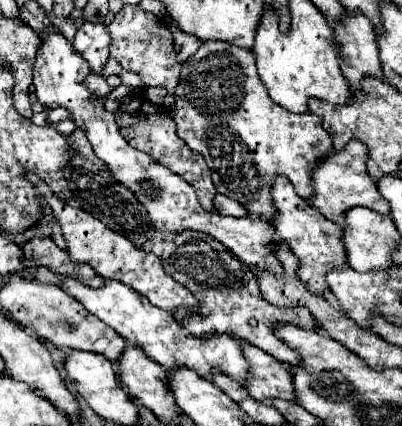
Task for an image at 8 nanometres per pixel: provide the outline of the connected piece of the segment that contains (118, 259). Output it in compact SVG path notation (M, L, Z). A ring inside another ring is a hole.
M26 173L26 177L42 193L44 201L54 211L54 217L62 227L62 235L64 235L68 253L74 261L90 263L92 269L98 275L102 275L104 279L122 281L124 285L128 285L134 291L148 297L150 303L154 303L156 307L162 307L166 311L172 311L176 307L196 307L198 305L196 297L184 285L180 285L178 281L174 281L170 275L164 273L162 263L156 255L152 255L152 253L148 255L146 251L134 247L130 241L126 241L126 237L122 237L122 233L114 233L112 229L106 229L106 225L102 225L102 221L98 221L96 217L92 217L90 213L86 213L82 209L76 209L76 207L70 207L68 203L62 203L62 199L58 199L56 195L48 193L48 197L46 197L46 193L44 193L46 185L36 173Z

